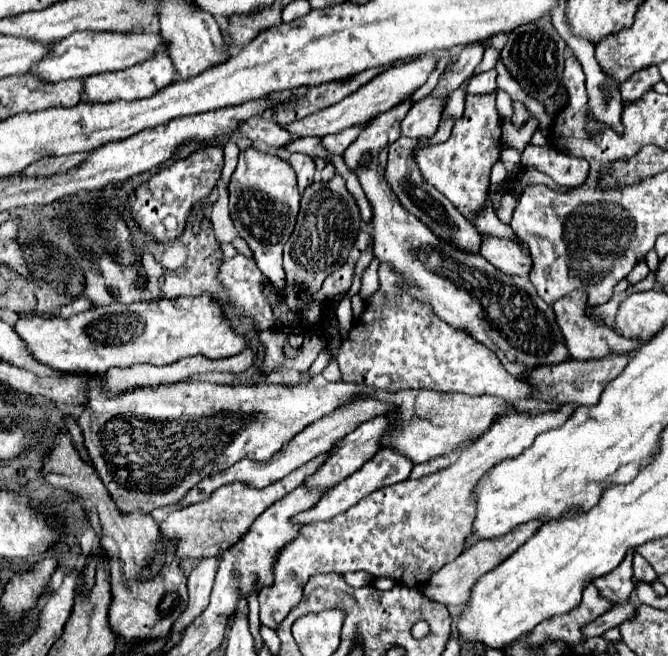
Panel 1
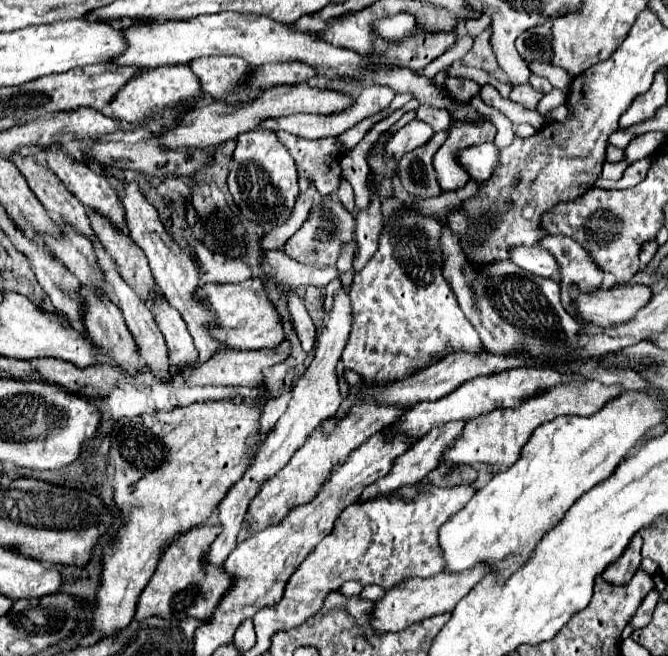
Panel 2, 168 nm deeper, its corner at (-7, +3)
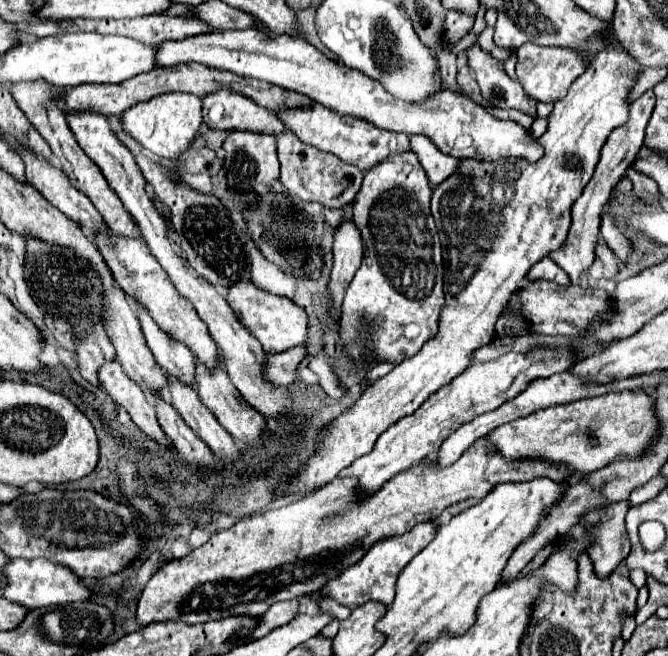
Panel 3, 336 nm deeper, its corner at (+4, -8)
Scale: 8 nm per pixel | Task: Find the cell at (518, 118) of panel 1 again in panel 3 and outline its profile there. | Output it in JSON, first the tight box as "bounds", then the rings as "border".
{"bounds":[468,45,536,119],"border":[[[478,45],[468,49],[468,63],[474,71],[474,77],[482,89],[482,97],[490,107],[500,109],[520,109],[534,119],[536,115],[536,99],[528,99],[520,83],[514,83],[500,67],[498,61],[482,51]]]}

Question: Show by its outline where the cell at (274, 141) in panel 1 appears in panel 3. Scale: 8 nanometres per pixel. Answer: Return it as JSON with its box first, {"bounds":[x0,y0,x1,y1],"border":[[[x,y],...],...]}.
{"bounds":[276,131,364,209],"border":[[[284,131],[276,139],[278,145],[278,159],[280,159],[280,181],[282,185],[302,201],[316,201],[328,209],[340,209],[350,203],[362,185],[364,173],[342,159],[336,159],[332,153],[324,153],[312,145],[302,143],[292,131]]]}

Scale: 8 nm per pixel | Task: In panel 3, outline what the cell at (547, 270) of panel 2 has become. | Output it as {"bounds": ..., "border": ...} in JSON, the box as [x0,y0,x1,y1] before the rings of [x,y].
{"bounds":[526,259,570,285],"border":[[[540,259],[540,263],[536,263],[536,267],[532,267],[532,271],[528,271],[526,275],[528,281],[538,281],[538,279],[544,279],[544,281],[554,281],[558,285],[568,285],[570,279],[568,275],[564,275],[564,271],[552,263],[552,259]]]}

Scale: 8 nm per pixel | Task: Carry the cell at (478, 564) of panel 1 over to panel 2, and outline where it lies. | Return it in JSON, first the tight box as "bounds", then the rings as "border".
{"bounds":[371,566,487,634],"border":[[[479,566],[473,568],[471,572],[459,572],[459,574],[451,574],[451,572],[439,572],[437,576],[431,578],[411,578],[411,580],[403,580],[399,582],[395,588],[387,590],[385,596],[381,600],[377,600],[373,604],[373,612],[371,612],[371,628],[375,628],[375,632],[387,634],[387,632],[399,632],[405,630],[407,626],[443,614],[443,612],[451,612],[455,608],[455,604],[487,574],[487,568]]]}

